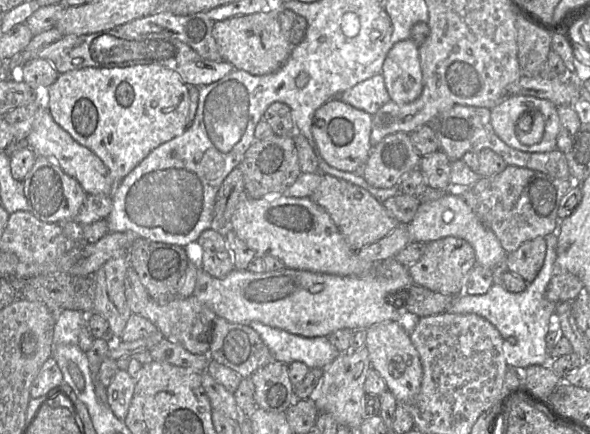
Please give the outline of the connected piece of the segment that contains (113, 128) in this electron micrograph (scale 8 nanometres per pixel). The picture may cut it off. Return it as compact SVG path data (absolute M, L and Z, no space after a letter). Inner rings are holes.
M162 66L73 70L60 74L43 94L44 105L56 123L104 162L115 184L155 148L188 128L189 86L177 72Z

